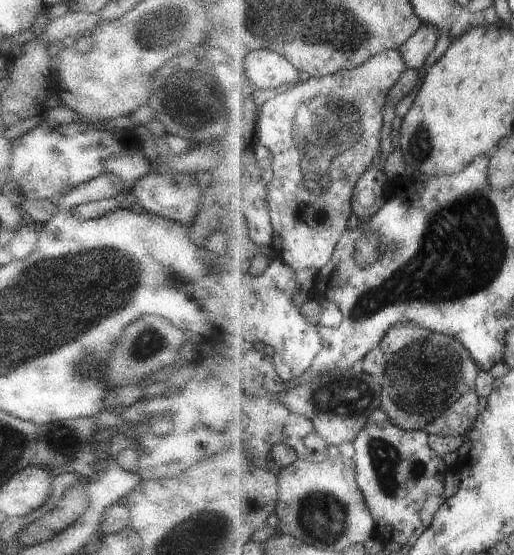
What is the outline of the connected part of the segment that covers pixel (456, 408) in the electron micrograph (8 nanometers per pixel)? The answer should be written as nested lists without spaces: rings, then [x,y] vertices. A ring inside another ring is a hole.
[[[469,390],[447,411],[427,424],[423,432],[440,436],[465,436],[478,419],[479,395]]]

